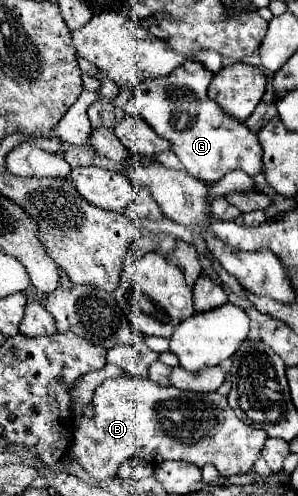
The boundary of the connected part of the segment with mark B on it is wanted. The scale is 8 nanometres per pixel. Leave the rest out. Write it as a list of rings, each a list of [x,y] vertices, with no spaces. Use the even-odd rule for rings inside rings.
[[[121,374],[117,378],[107,378],[103,384],[99,384],[91,404],[95,416],[91,420],[83,418],[83,422],[77,426],[73,452],[77,454],[77,462],[95,480],[115,478],[117,466],[121,466],[125,460],[133,456],[141,456],[149,464],[161,464],[165,460],[183,460],[199,468],[203,468],[205,464],[213,464],[223,476],[245,474],[261,458],[261,448],[267,442],[267,434],[261,428],[253,428],[239,420],[227,404],[227,398],[217,392],[183,392],[175,386],[159,386],[149,378],[133,378]]]

